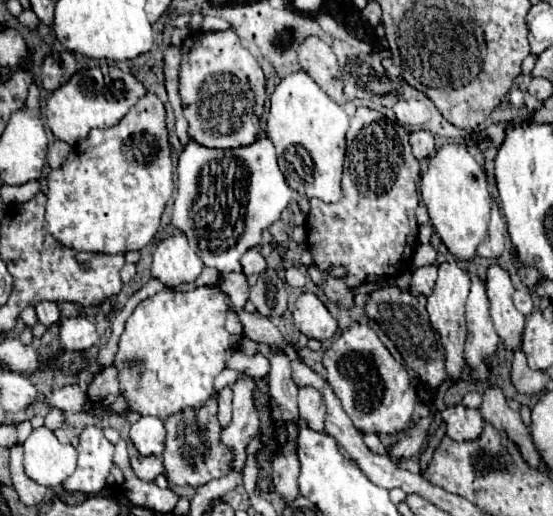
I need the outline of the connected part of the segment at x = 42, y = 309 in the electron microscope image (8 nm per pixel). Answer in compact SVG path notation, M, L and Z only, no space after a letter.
M39 302L39 304L35 306L35 310L37 310L39 322L41 322L43 326L47 326L47 328L49 328L51 324L55 324L55 322L61 318L59 308L57 308L55 302Z

